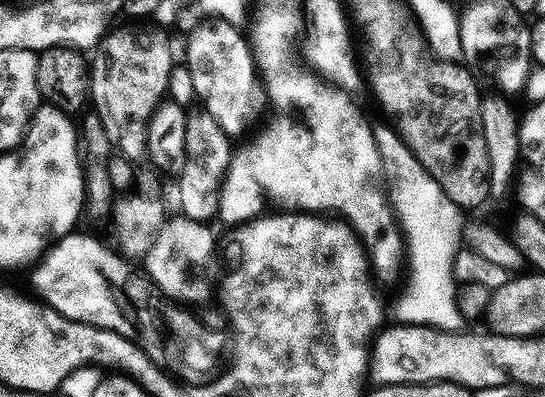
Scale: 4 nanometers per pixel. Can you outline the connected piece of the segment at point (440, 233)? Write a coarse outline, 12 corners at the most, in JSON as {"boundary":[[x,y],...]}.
{"boundary":[[416,159],[391,203],[409,243],[402,325],[466,328],[462,210]]}

